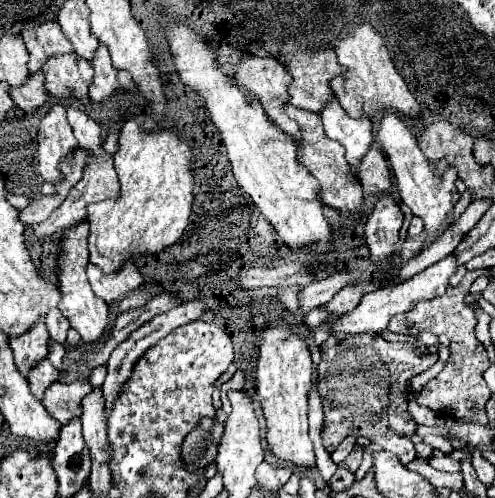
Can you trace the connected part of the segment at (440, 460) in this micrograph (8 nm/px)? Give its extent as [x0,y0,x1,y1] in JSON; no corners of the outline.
[428,457,460,471]

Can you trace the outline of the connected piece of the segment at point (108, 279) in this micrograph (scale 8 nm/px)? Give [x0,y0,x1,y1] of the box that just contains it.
[88,263,146,303]

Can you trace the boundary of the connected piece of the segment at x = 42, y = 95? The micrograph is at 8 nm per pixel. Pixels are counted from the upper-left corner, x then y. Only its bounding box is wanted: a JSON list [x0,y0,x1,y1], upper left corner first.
[12,75,48,113]

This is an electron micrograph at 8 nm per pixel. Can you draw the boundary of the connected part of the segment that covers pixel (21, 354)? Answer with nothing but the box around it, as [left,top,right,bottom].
[10,319,48,377]

